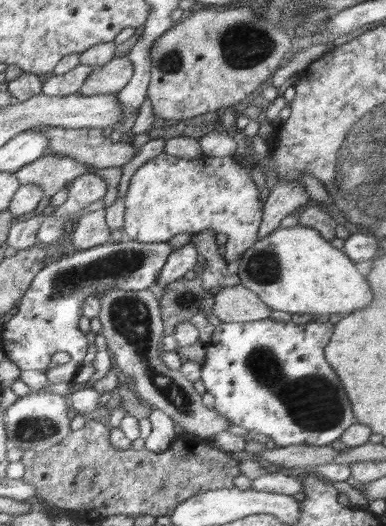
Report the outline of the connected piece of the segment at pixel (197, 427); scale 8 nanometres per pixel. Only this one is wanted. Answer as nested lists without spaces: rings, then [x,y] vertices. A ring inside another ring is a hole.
[[[151,288],[141,291],[112,289],[100,299],[101,311],[98,317],[103,325],[102,334],[107,339],[111,360],[114,367],[134,378],[133,384],[141,402],[165,412],[175,423],[185,428],[187,436],[207,439],[208,436],[227,430],[231,422],[214,409],[205,407],[193,383],[178,370],[167,368],[161,360],[159,341],[164,338],[164,322],[158,300],[158,294]]]

